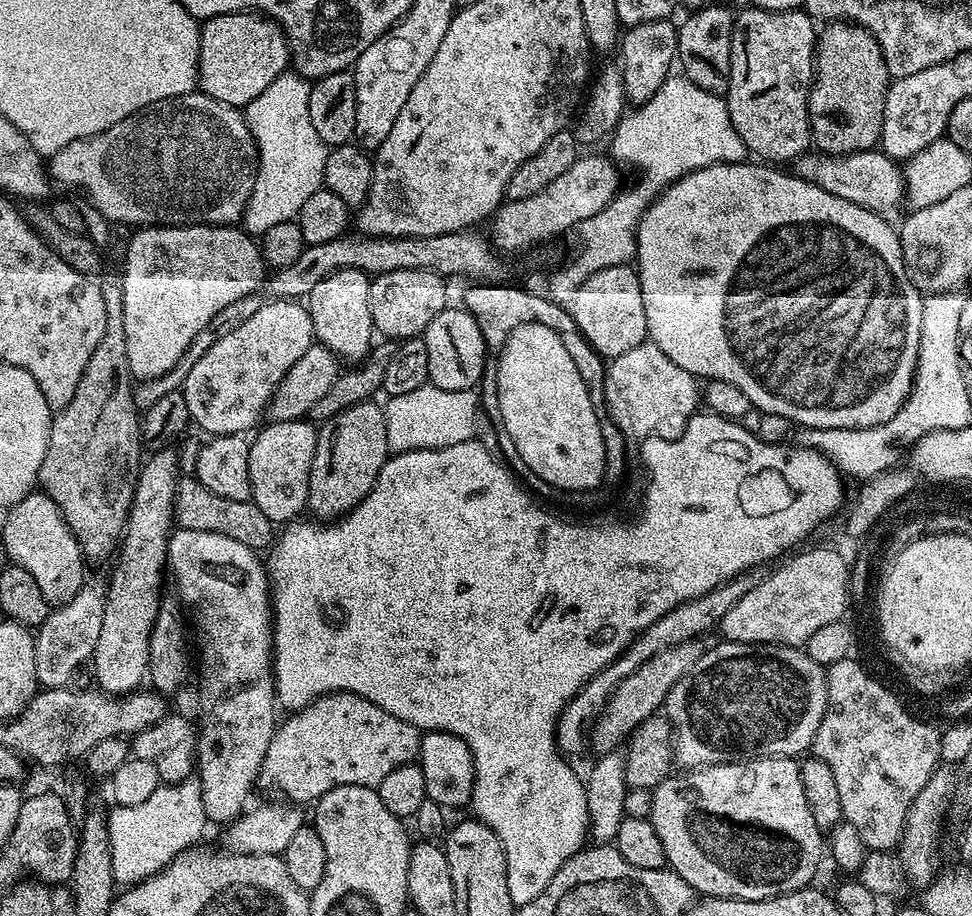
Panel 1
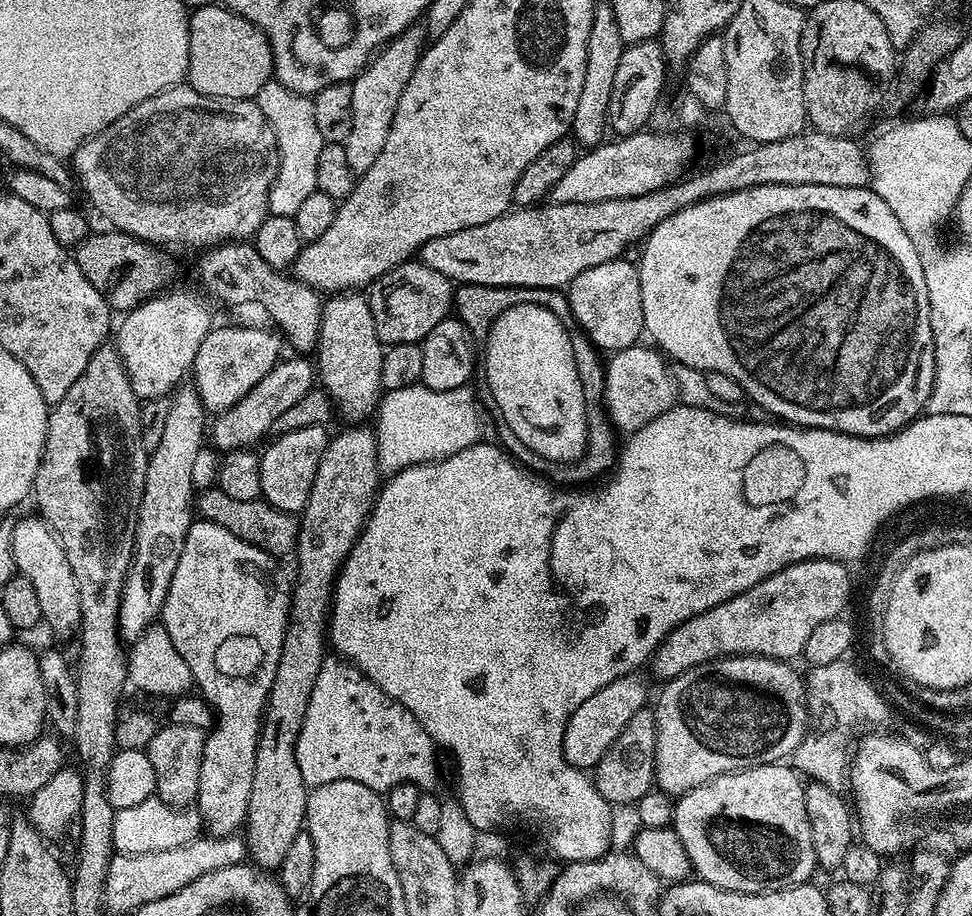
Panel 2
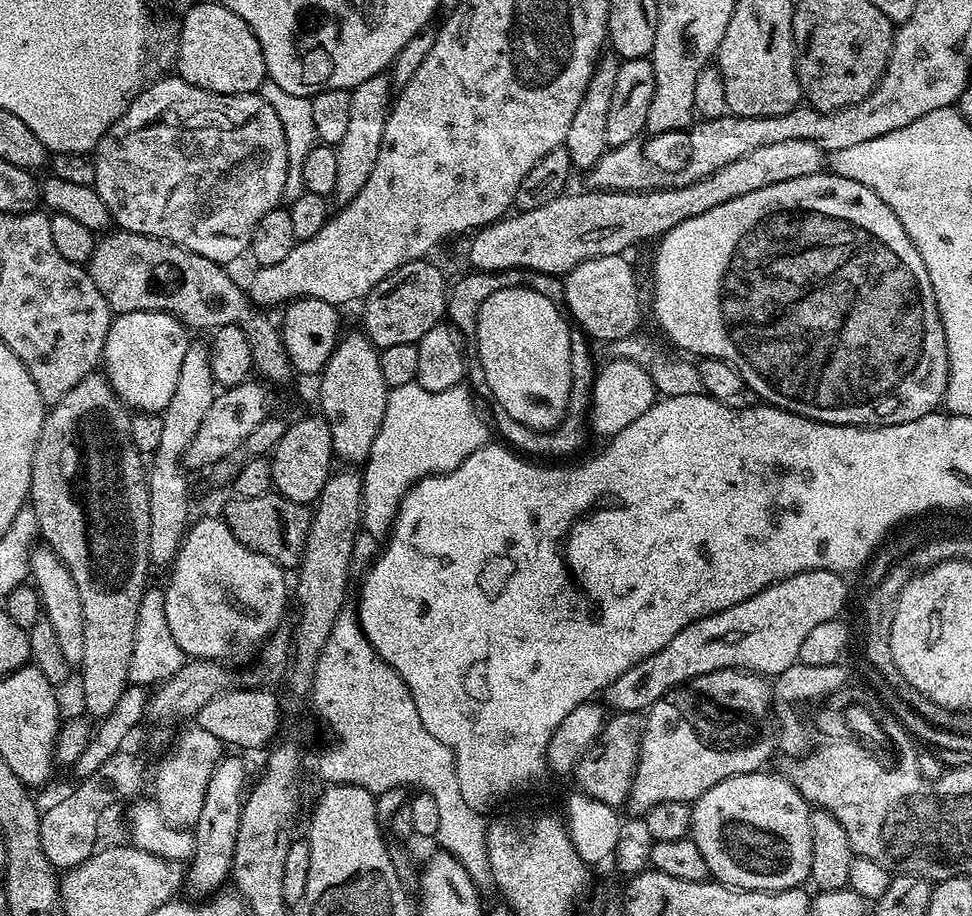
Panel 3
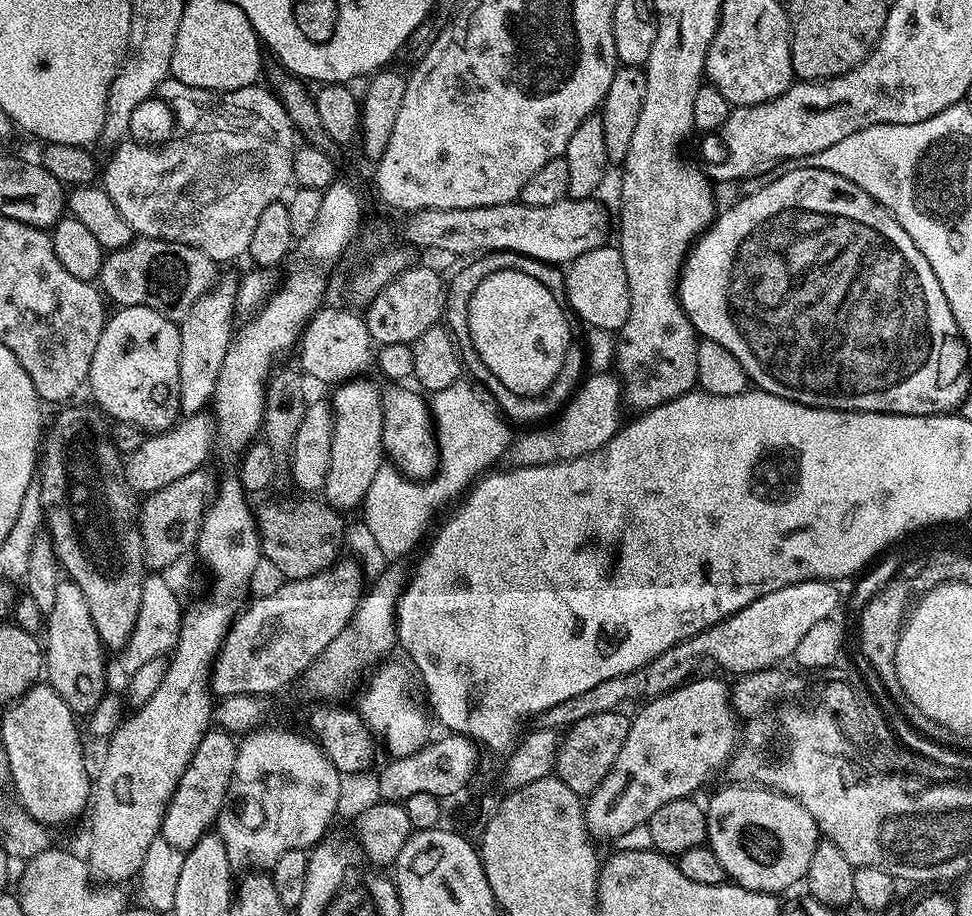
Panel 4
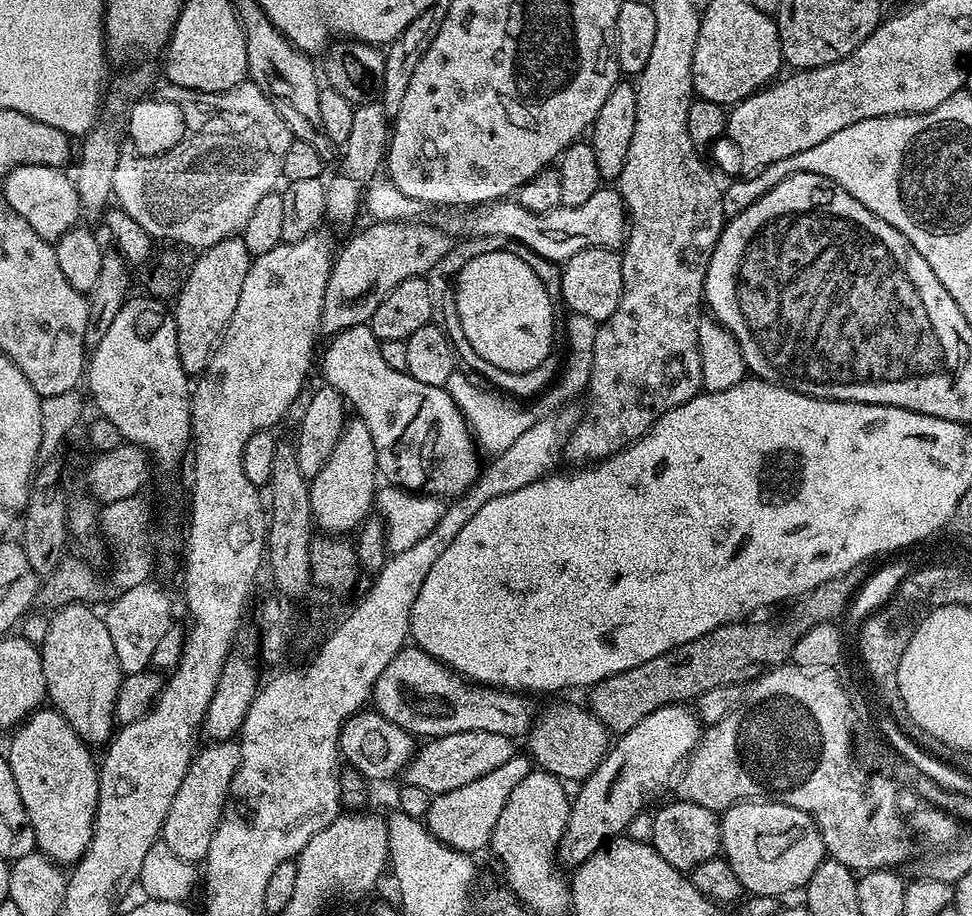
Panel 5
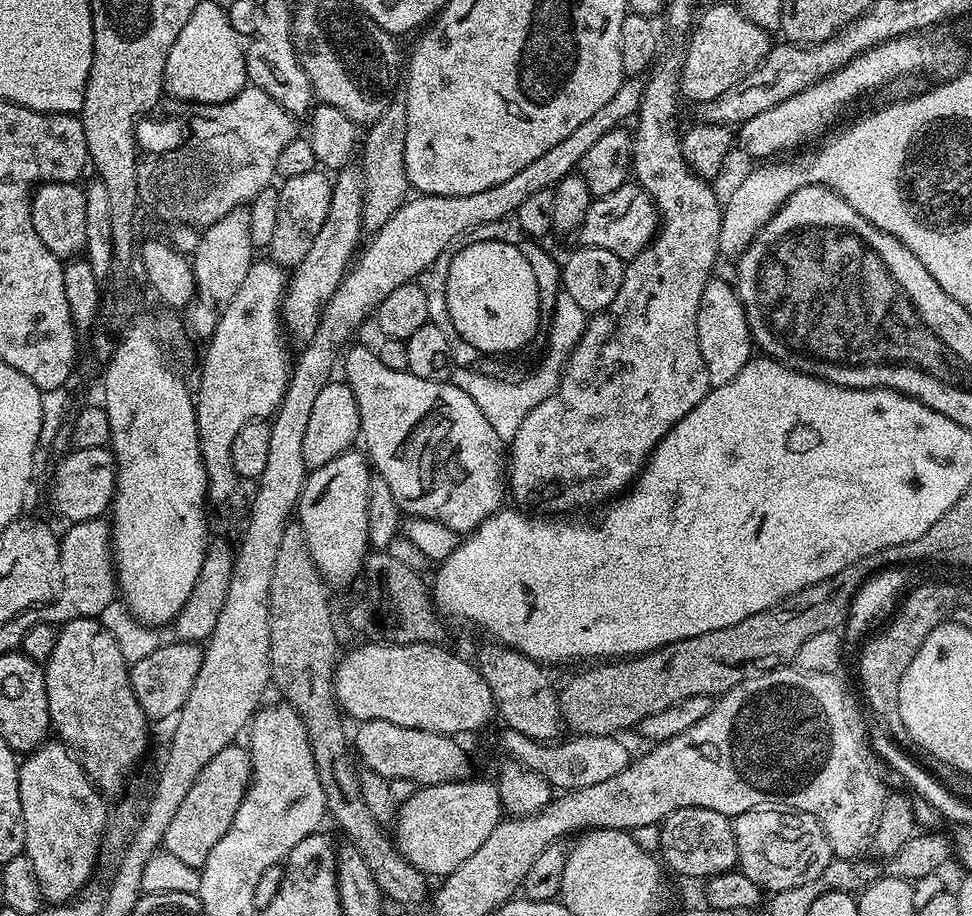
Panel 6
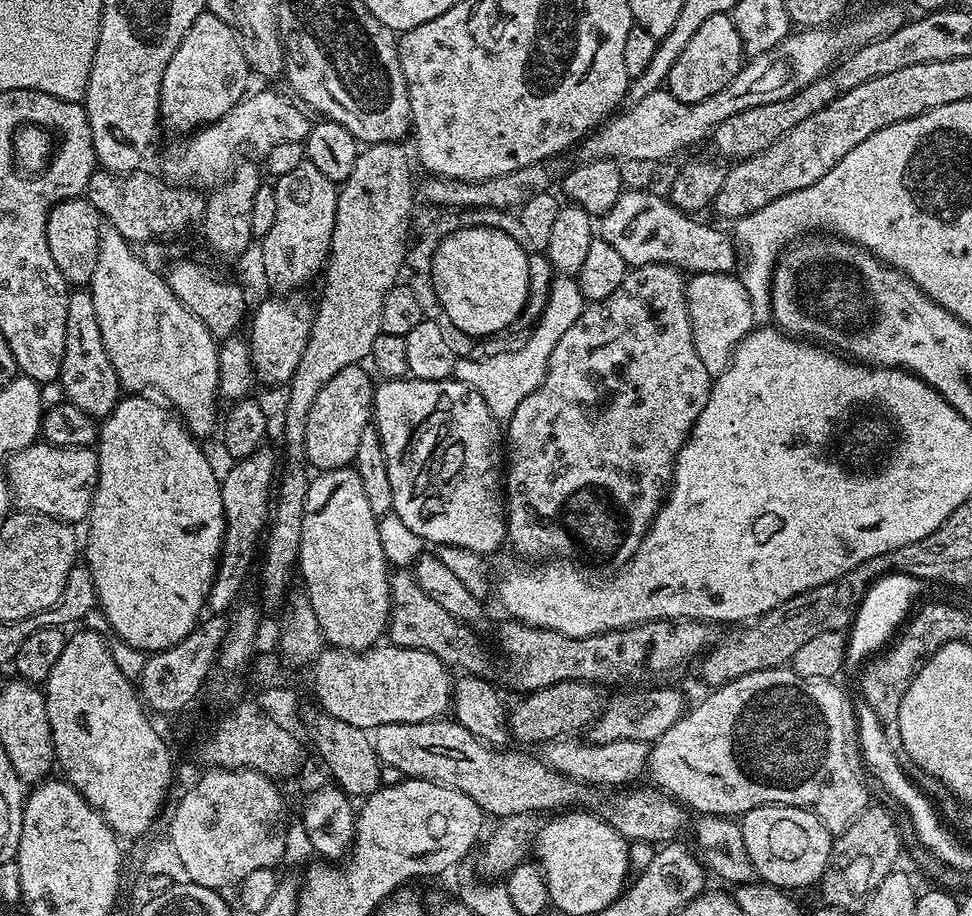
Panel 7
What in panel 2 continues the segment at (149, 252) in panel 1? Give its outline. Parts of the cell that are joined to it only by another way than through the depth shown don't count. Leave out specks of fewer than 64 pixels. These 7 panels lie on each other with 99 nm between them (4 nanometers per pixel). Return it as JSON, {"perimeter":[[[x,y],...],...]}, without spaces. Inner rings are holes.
{"perimeter":[[[229,242],[215,245],[203,253],[200,280],[220,300],[228,304],[261,304],[272,315],[275,327],[292,343],[293,353],[308,354],[320,343],[321,293],[301,280],[271,268],[258,254],[255,243]],[[165,291],[157,294],[151,300],[146,300],[123,317],[120,333],[114,336],[115,347],[120,350],[126,374],[130,378],[130,386],[134,394],[141,400],[153,400],[159,396],[168,396],[181,383],[180,380],[192,368],[196,355],[202,352],[202,338],[212,331],[214,321],[208,313],[208,308],[192,292]]]}

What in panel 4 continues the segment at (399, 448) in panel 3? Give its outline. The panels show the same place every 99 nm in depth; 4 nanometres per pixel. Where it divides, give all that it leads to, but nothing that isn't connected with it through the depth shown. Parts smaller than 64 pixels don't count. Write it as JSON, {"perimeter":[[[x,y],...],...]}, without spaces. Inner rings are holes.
{"perimeter":[[[464,383],[451,384],[446,386],[446,390],[438,390],[430,396],[436,445],[440,451],[440,465],[435,474],[421,482],[409,480],[395,466],[382,466],[374,474],[374,482],[370,482],[370,490],[363,494],[362,520],[374,534],[375,541],[388,562],[403,561],[404,555],[415,546],[416,539],[423,534],[432,511],[439,504],[452,499],[455,501],[461,494],[467,493],[473,481],[485,470],[491,469],[495,465],[492,463],[503,452],[505,455],[513,443],[514,432],[507,428],[509,425],[503,419],[500,421],[484,405],[483,398],[475,392],[477,389],[471,383]]]}

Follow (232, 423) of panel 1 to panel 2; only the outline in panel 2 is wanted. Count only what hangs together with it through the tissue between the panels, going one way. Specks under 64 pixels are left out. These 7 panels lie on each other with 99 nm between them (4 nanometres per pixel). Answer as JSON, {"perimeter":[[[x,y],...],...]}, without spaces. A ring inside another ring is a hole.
{"perimeter":[[[216,326],[206,334],[206,338],[202,338],[202,349],[206,350],[206,356],[208,352],[208,369],[204,372],[208,381],[205,382],[204,388],[202,387],[202,392],[207,403],[211,407],[212,404],[216,407],[217,413],[222,413],[230,406],[234,406],[237,400],[246,398],[248,389],[258,386],[258,382],[262,382],[262,378],[266,378],[266,374],[270,374],[272,367],[281,359],[281,337],[275,331],[272,332],[267,332],[264,328]],[[231,340],[232,348],[228,345]],[[232,356],[236,360],[232,360]]]}

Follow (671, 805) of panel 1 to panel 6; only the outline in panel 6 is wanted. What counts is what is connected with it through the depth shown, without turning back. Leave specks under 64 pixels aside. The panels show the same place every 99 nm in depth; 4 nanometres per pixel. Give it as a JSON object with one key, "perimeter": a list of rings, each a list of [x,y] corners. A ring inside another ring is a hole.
{"perimeter":[[[761,806],[735,817],[732,829],[738,846],[738,868],[765,893],[790,890],[802,882],[814,882],[833,859],[828,835],[810,814]]]}

